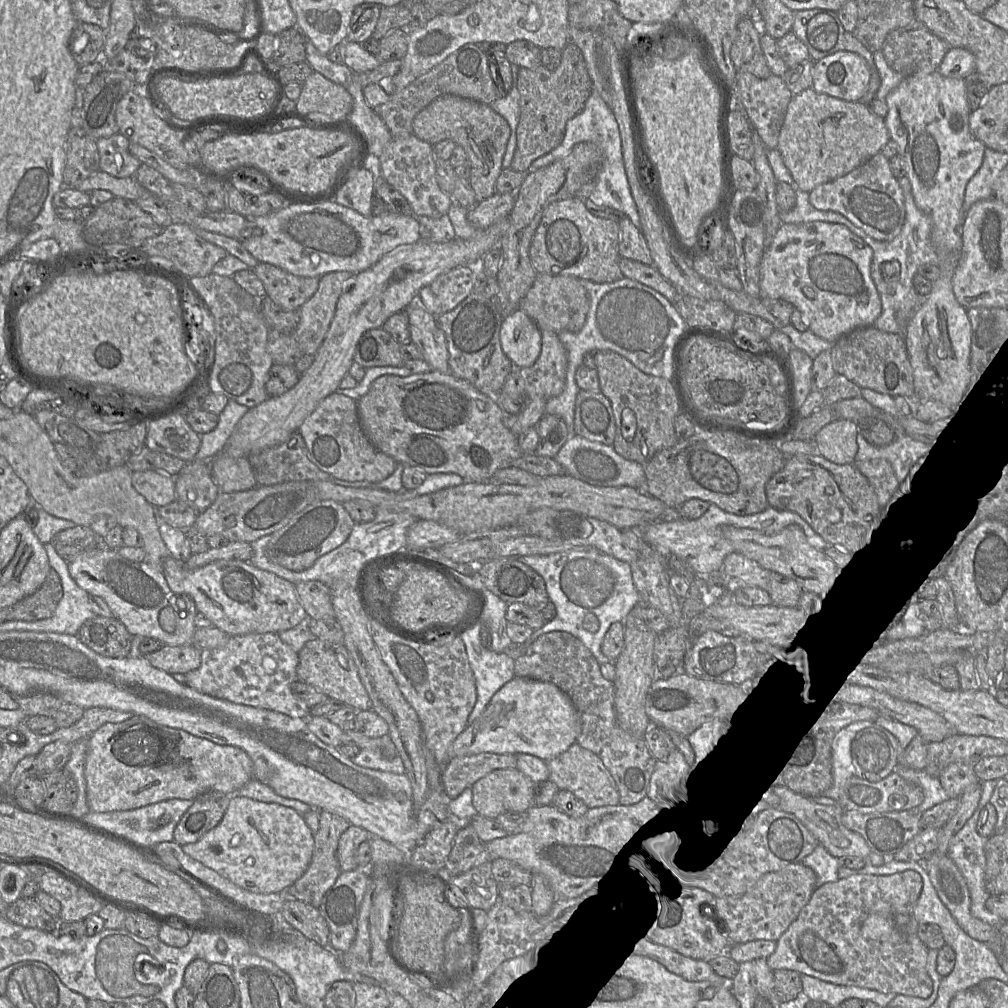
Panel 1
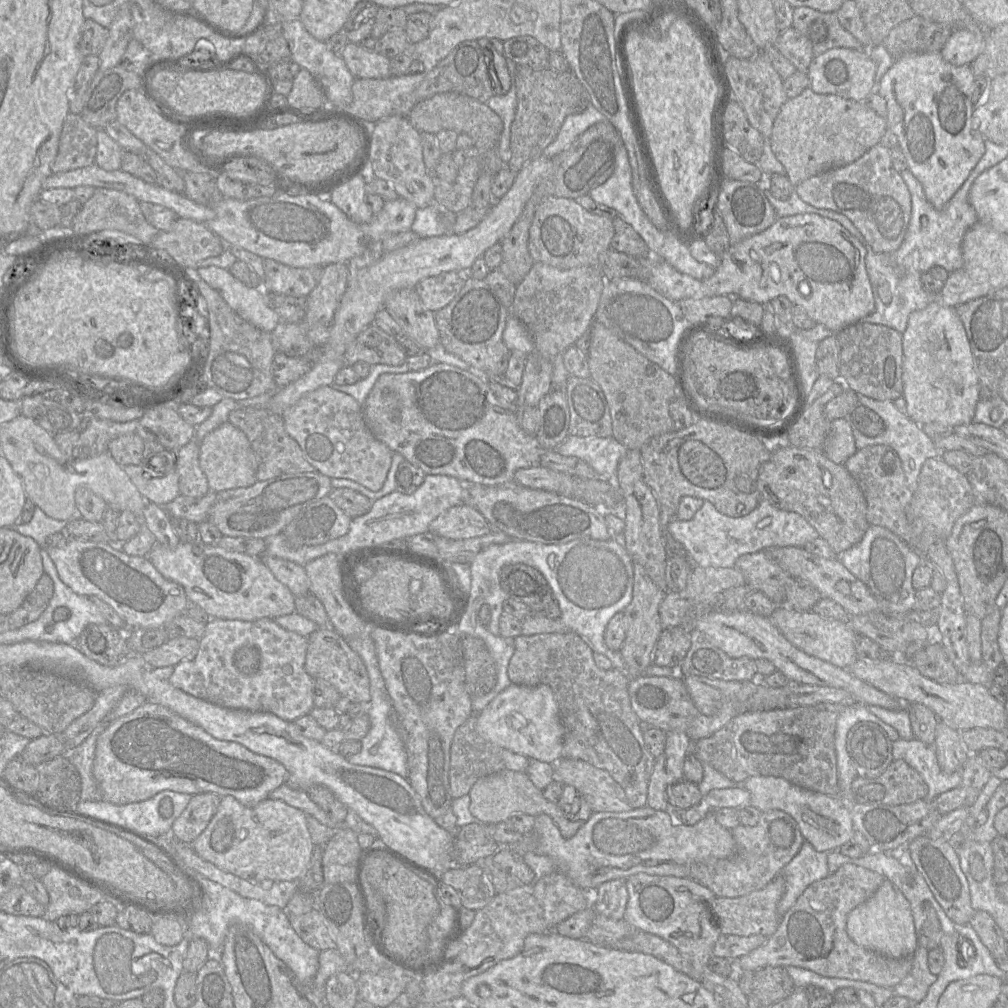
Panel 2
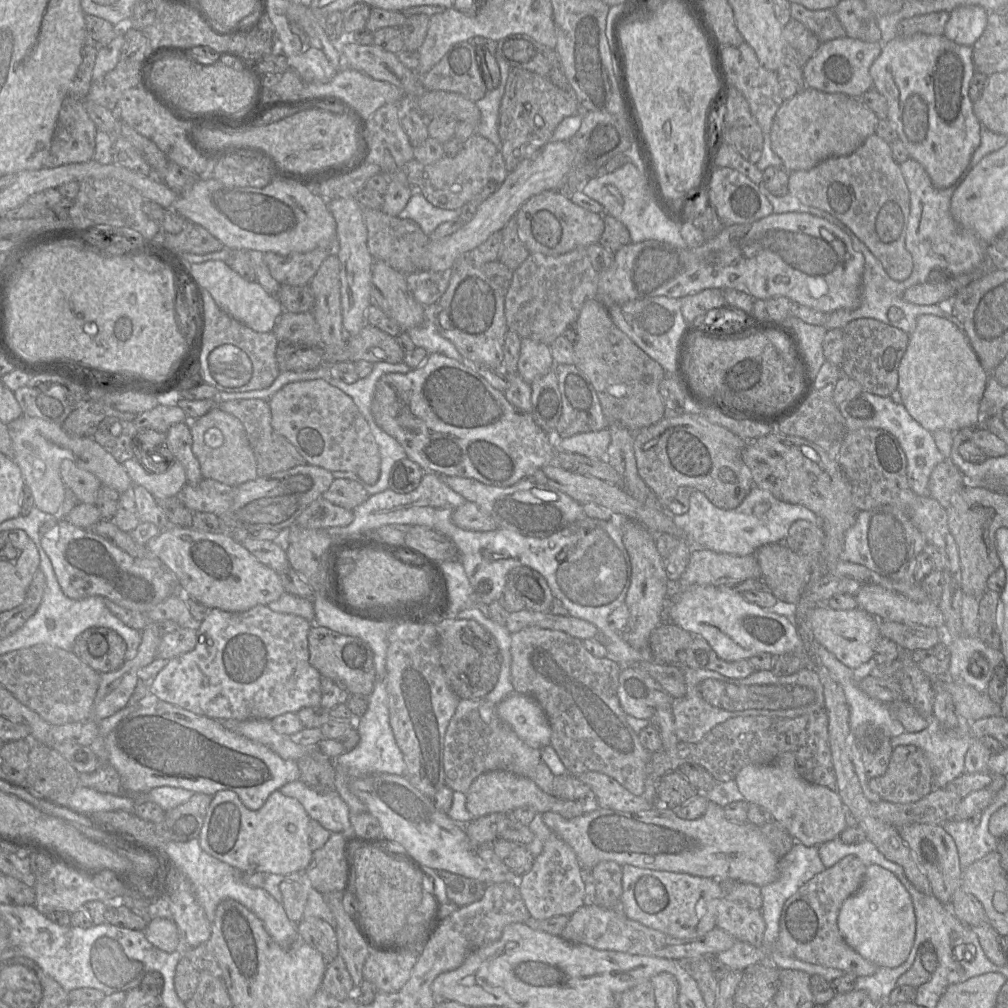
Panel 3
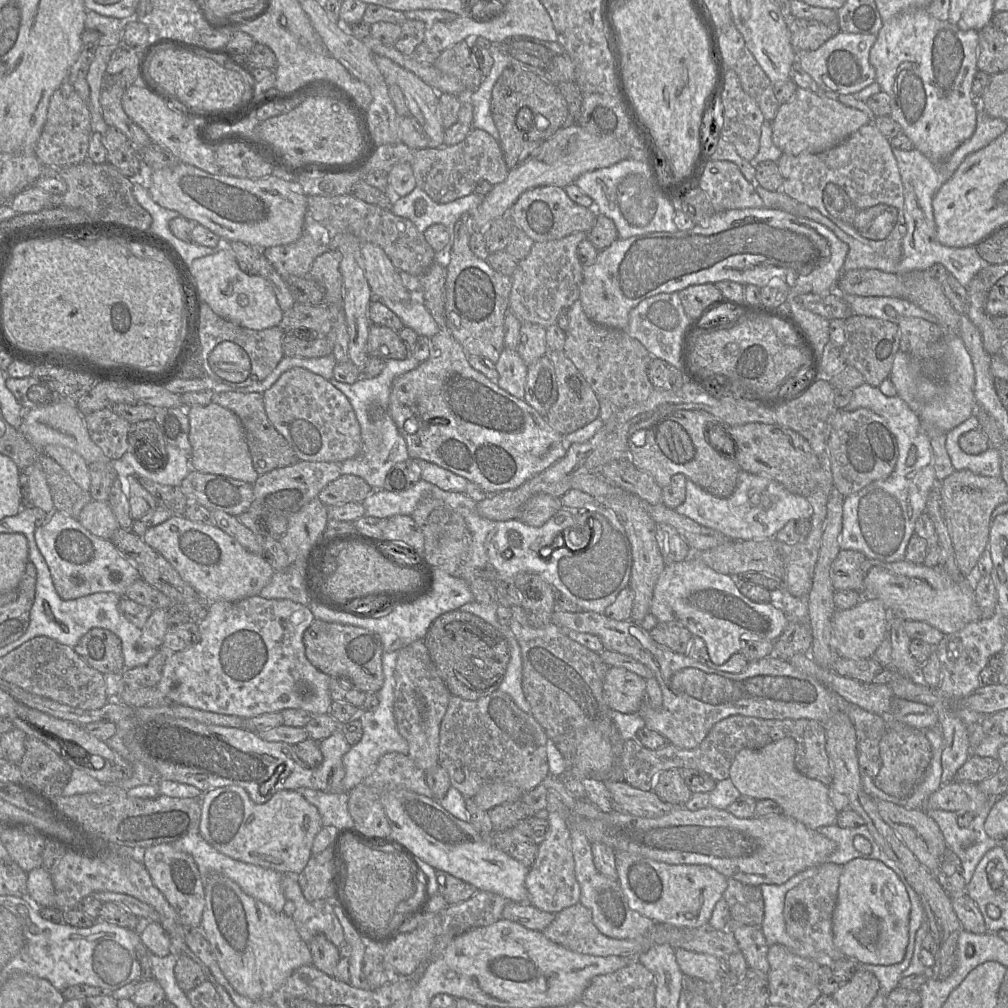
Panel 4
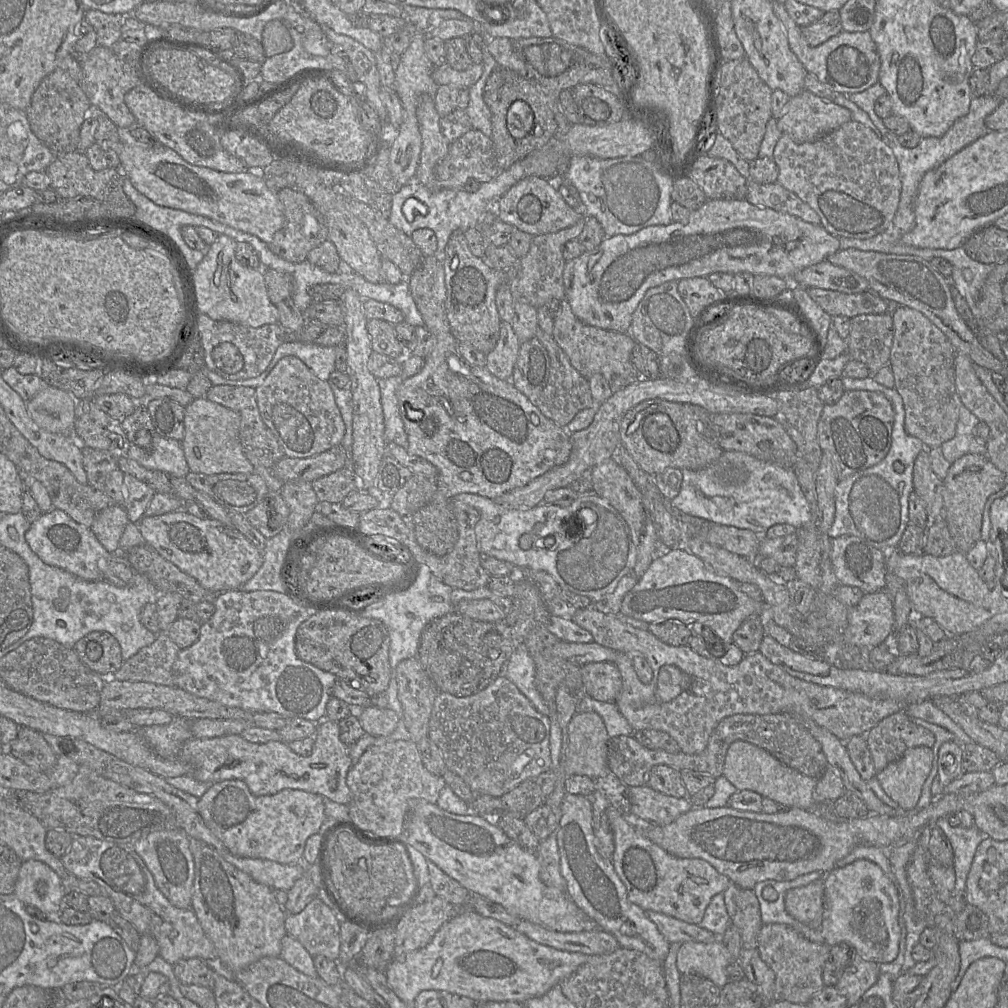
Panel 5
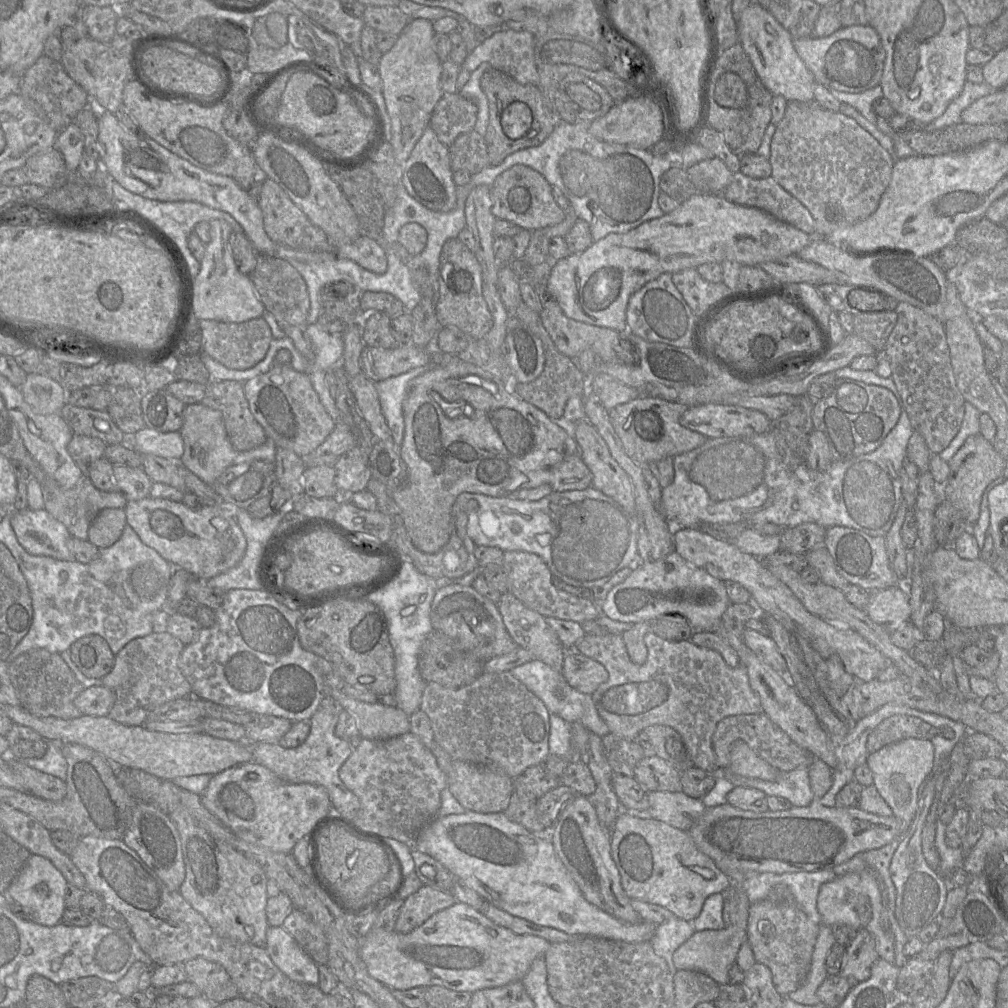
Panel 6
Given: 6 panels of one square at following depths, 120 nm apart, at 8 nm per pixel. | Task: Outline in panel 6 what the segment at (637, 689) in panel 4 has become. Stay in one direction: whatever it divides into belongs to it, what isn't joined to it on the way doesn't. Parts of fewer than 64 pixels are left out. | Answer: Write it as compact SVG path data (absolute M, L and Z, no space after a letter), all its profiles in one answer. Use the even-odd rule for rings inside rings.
M566 650L561 674L572 688L590 695L609 677L603 664L574 650Z

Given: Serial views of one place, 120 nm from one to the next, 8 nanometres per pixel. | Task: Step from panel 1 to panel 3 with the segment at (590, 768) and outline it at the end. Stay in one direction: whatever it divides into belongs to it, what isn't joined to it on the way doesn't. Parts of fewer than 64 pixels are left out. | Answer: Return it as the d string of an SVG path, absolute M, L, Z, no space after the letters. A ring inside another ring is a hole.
M590 771L577 776L594 792L600 809L622 812L640 812L653 808L643 796L635 796L606 774Z

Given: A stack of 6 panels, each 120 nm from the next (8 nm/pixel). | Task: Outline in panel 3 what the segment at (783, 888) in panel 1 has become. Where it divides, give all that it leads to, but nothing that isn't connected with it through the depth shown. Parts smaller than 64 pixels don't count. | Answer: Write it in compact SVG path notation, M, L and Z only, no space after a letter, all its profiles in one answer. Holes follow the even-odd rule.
M722 897L717 907L716 926L736 940L764 947L766 925L761 910Z

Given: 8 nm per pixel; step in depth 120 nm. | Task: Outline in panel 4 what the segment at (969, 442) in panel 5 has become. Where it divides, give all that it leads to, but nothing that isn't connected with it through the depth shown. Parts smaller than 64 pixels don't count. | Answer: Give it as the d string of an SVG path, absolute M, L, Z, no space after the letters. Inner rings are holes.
M973 414L960 425L946 433L945 447L954 470L969 470L977 475L1001 477L1001 459L999 453L988 448L981 454L970 455L959 446L960 437L971 430L979 429L980 424Z

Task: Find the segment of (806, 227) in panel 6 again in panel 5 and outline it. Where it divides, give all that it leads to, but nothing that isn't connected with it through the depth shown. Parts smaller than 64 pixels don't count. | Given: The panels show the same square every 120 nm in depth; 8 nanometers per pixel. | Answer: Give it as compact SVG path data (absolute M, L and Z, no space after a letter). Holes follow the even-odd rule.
M747 179L745 200L756 206L786 212L815 225L820 225L821 222L818 214L807 203L778 182L760 184Z

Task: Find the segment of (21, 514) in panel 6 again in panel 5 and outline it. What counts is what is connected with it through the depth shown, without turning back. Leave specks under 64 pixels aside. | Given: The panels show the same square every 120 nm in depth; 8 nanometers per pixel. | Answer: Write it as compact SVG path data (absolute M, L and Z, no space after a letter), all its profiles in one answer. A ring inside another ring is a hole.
M52 508L30 524L25 539L31 550L46 564L65 570L86 581L104 580L98 568L100 558L108 558L110 553L98 541L91 528L71 519L64 511Z

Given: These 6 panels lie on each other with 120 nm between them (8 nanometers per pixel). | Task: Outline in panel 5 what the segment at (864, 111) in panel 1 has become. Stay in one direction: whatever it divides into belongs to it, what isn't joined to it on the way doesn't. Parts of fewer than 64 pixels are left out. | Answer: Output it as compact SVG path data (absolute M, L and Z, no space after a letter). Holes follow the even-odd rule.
M804 89L791 97L777 126L796 143L816 141L852 120L850 110Z

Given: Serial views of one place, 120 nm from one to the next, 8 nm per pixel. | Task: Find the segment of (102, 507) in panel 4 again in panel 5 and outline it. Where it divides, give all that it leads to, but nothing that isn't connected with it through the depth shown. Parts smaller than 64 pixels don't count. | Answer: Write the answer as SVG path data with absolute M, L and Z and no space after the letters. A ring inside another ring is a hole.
M113 505L96 514L91 530L104 548L112 554L117 552L120 538L128 522L126 509L120 505Z

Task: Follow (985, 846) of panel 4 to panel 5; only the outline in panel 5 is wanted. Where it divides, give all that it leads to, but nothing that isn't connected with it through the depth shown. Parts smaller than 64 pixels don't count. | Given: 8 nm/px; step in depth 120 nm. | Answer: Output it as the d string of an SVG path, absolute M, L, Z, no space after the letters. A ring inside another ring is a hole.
M947 817L938 818L936 827L949 840L954 854L953 870L955 873L955 887L965 891L967 875L969 873L975 851L986 837L975 825L970 828L952 827Z

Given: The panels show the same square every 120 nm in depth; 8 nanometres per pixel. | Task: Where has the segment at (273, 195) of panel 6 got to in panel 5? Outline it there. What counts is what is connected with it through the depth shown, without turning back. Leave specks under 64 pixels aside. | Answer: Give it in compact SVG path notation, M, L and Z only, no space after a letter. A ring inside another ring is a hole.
M285 187L277 192L277 197L282 205L285 222L269 243L270 250L280 258L300 263L307 259L310 250L328 240L328 229L324 217L313 202L302 192L292 187Z

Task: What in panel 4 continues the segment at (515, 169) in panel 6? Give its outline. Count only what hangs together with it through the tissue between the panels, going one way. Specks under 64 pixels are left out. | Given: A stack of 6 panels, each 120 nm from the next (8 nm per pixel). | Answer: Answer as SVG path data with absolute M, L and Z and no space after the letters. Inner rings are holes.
M542 186L522 193L509 209L507 217L534 242L546 242L564 238L575 232L588 233L595 224L597 212L576 204L563 188Z

